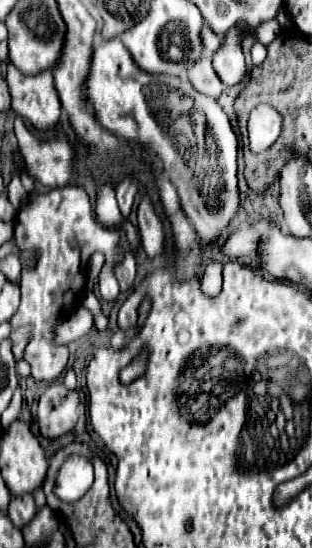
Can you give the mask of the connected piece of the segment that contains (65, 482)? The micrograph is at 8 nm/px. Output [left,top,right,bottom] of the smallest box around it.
[54,457,94,502]

